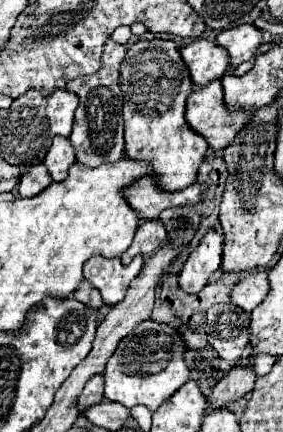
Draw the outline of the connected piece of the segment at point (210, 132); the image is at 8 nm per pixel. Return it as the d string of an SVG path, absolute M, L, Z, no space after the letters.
M219 79L195 89L187 99L187 123L207 139L213 151L223 151L231 145L231 139L235 139L253 113L253 109L251 113L231 113L223 105L223 85Z

